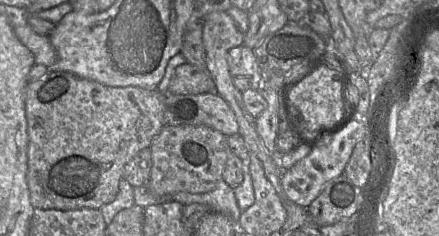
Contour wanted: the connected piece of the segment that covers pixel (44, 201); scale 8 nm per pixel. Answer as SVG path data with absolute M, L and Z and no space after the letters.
M48 71L44 76L27 84L25 89L25 109L28 128L28 170L27 183L30 201L37 209L56 209L62 211L79 209L100 209L115 200L119 191L119 182L123 178L125 165L141 150L151 146L154 138L165 126L167 95L158 89L145 89L137 86L110 87L99 82L78 77L65 71Z

